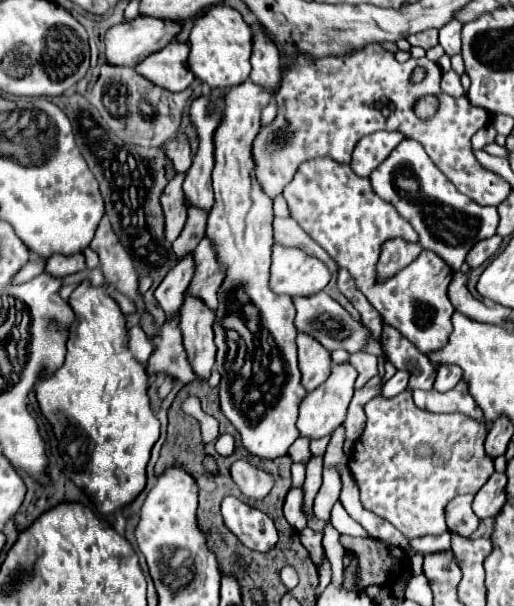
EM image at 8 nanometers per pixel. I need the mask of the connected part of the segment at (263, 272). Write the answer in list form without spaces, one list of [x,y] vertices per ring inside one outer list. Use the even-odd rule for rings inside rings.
[[[251,81],[231,87],[225,95],[225,117],[215,131],[215,205],[205,231],[205,237],[213,243],[219,265],[225,267],[213,323],[217,371],[221,375],[221,411],[239,431],[243,447],[261,459],[287,455],[287,449],[299,437],[295,423],[299,403],[307,395],[301,387],[301,373],[297,367],[293,301],[289,295],[277,295],[269,287],[275,215],[273,201],[263,193],[255,177],[255,161],[251,159],[251,143],[259,131],[261,109],[271,99],[269,91]]]

